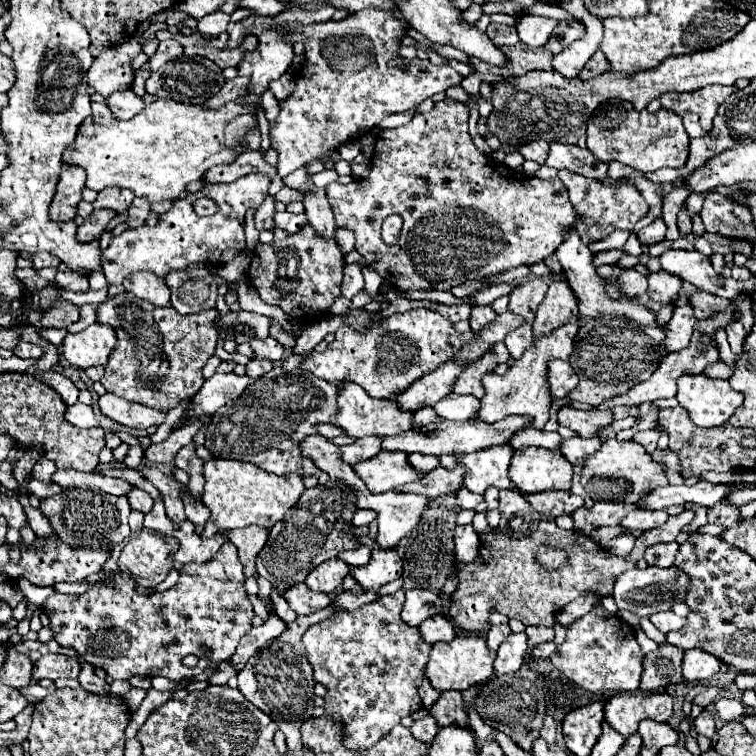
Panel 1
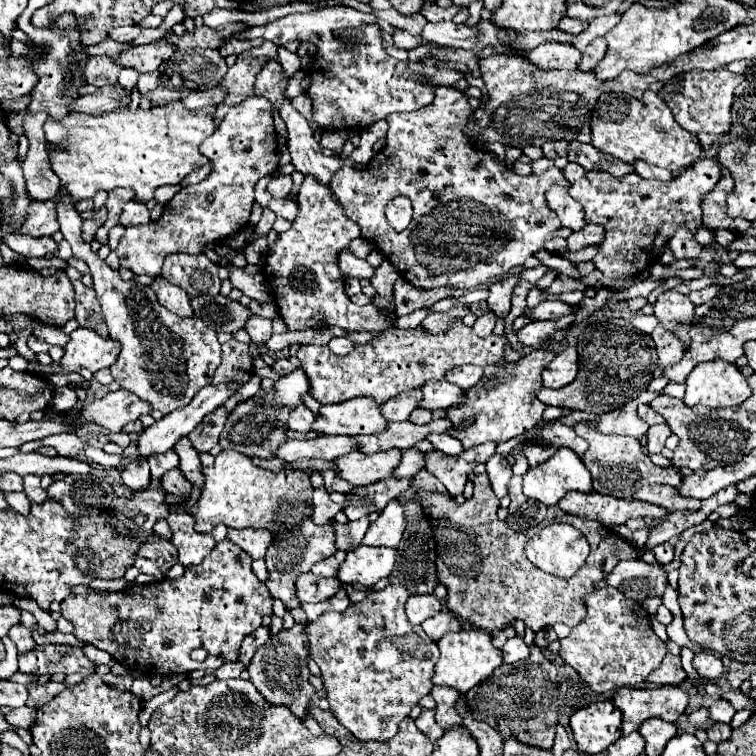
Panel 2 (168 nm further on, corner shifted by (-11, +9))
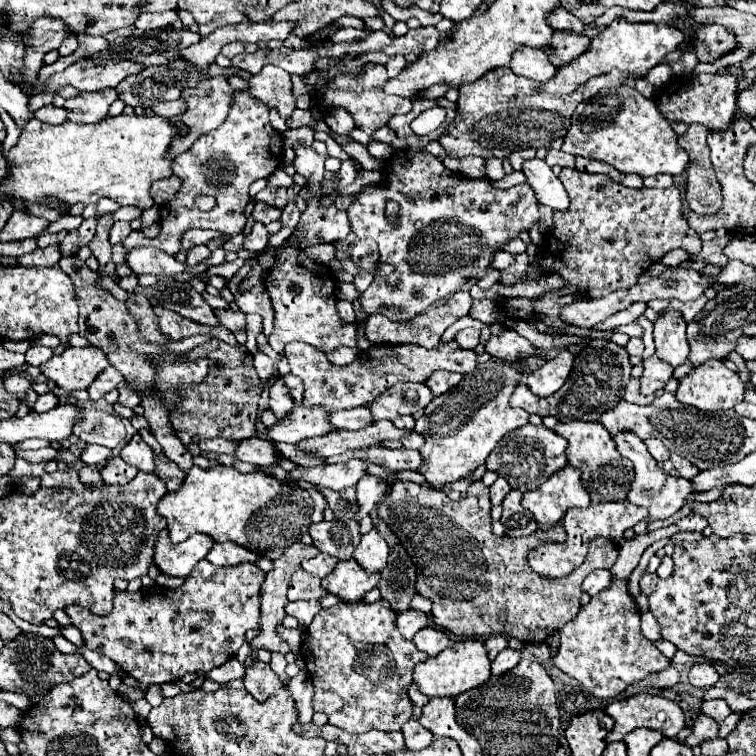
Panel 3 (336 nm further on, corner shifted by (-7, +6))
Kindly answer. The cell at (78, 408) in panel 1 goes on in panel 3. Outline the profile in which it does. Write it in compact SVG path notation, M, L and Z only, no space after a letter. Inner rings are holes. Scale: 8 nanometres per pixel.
M44 393L44 395L40 395L40 397L36 399L32 411L36 411L36 413L44 413L44 411L54 409L54 407L58 407L58 397L54 397L52 393Z

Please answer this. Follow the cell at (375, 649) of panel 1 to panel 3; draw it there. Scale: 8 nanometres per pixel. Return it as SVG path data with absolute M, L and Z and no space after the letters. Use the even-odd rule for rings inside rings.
M384 599L376 603L338 603L330 609L322 609L306 629L300 651L314 685L312 707L314 711L326 713L330 725L336 725L348 733L366 733L370 729L400 731L412 717L412 701L406 691L412 683L414 665L422 663L426 655L398 633L396 613Z

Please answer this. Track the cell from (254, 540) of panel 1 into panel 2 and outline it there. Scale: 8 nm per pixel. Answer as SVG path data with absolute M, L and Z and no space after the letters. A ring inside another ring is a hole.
M230 528L228 530L228 540L238 544L244 552L248 552L252 558L264 558L266 548L272 540L270 532L260 532L260 530L250 530L250 528Z

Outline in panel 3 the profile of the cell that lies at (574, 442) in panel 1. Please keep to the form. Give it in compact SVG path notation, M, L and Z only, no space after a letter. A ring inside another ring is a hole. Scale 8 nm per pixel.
M524 425L500 439L500 443L486 459L486 469L504 477L516 491L536 491L536 487L544 483L544 479L552 477L556 471L560 471L560 467L566 465L566 447L568 441L556 435L552 429L546 429L544 425Z

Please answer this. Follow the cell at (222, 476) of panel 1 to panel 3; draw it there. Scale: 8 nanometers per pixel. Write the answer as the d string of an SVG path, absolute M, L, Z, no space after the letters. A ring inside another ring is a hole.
M192 467L178 491L166 493L158 503L166 519L170 541L182 543L194 533L204 533L216 543L232 541L256 551L260 557L278 559L292 543L300 541L312 523L312 499L308 491L294 489L260 471L238 473L232 467Z

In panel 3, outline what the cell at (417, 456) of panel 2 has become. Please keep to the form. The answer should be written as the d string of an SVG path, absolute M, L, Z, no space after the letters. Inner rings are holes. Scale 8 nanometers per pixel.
M364 475L360 479L360 483L356 485L356 503L358 503L358 513L356 513L356 519L360 521L362 517L366 517L374 505L384 497L388 485L386 481L378 479L378 477L372 477L372 475Z

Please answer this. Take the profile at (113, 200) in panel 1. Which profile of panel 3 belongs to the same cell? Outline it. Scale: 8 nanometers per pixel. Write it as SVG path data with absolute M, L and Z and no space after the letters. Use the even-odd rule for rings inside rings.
M108 215L98 219L98 227L96 227L96 235L94 239L88 243L88 247L92 249L92 255L98 259L102 275L114 279L118 283L118 275L116 275L116 265L112 263L112 245L108 243L108 231L112 227L112 219Z

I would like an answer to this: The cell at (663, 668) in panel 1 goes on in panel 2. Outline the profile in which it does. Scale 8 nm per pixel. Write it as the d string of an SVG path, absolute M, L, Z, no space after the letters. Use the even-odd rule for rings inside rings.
M666 654L660 668L648 676L648 682L664 686L664 684L680 684L684 678L686 678L686 672L680 664L680 656Z

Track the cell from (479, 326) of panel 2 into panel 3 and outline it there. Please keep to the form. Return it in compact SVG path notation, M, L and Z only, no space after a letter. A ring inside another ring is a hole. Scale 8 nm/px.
M462 329L462 331L458 331L454 335L454 341L462 349L474 349L478 345L478 337L480 337L480 331L476 331L476 329Z

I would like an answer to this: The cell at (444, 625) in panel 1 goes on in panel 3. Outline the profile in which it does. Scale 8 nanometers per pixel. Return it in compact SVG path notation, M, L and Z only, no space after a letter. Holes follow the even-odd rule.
M424 627L422 631L418 631L412 639L412 643L416 645L418 651L426 653L428 657L438 655L440 651L444 651L446 647L450 647L450 639L444 631L434 629L434 627Z

